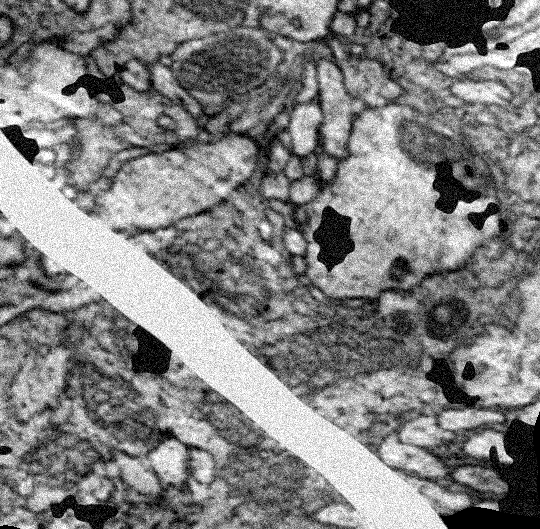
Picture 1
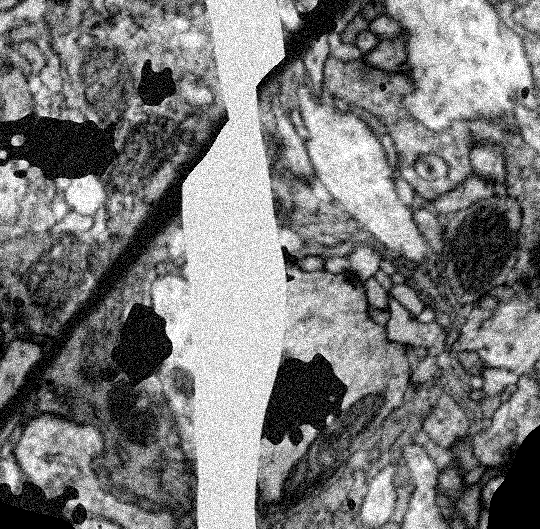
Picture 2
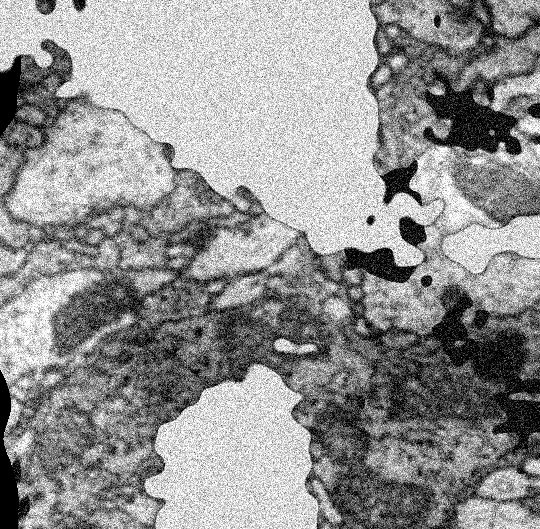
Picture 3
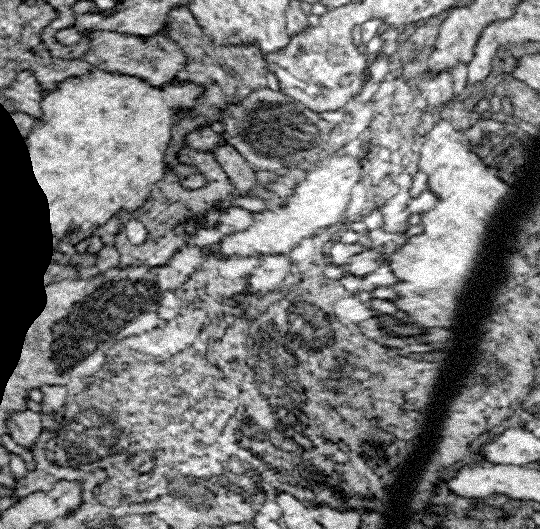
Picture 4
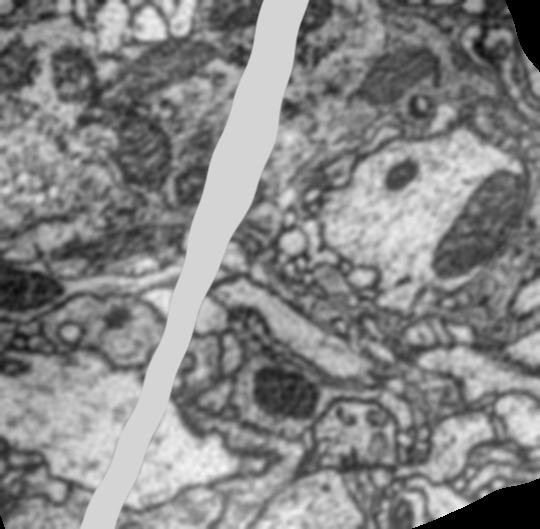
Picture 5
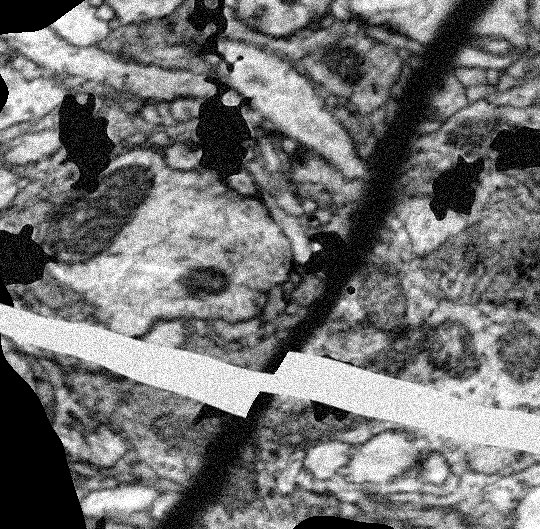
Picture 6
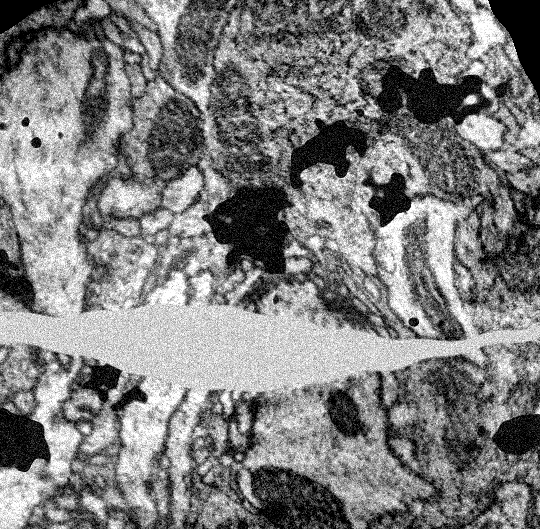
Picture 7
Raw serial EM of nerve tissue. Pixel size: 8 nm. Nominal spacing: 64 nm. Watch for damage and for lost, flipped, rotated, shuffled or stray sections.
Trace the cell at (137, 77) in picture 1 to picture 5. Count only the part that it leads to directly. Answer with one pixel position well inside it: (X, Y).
(217, 399)

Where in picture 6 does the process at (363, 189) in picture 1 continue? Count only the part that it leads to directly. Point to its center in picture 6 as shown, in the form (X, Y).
(149, 244)

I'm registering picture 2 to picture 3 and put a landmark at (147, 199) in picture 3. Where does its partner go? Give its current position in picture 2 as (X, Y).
(406, 100)

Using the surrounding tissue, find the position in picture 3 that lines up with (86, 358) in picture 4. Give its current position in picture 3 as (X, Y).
(79, 352)

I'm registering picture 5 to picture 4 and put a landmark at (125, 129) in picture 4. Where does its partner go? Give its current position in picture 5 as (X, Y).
(114, 430)

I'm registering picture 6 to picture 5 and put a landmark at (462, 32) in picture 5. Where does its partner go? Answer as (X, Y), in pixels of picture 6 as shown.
(127, 451)

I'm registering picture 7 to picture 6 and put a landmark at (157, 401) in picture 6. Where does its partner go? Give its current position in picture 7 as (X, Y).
(434, 451)

